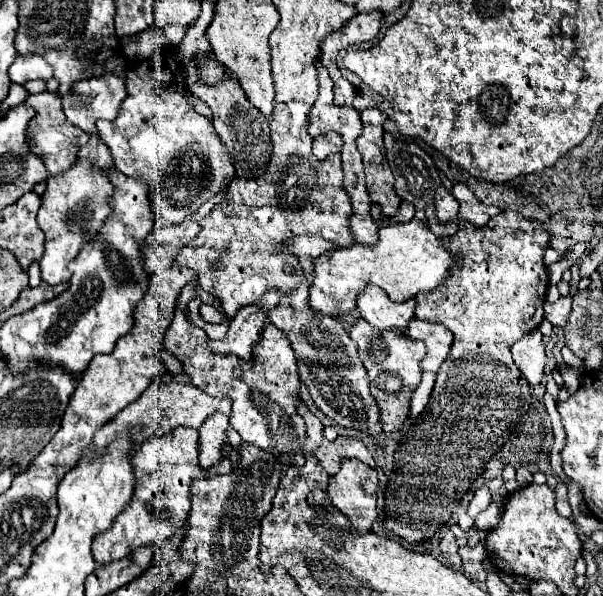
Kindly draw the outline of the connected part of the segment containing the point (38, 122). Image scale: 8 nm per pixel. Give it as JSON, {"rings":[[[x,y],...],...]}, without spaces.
{"rings":[[[43,91],[43,93],[30,94],[25,99],[25,105],[35,109],[35,117],[27,127],[29,153],[41,157],[49,177],[65,173],[67,169],[71,169],[77,163],[77,153],[79,153],[81,145],[85,145],[89,141],[89,135],[67,121],[67,117],[63,113],[61,99],[53,92]]]}

